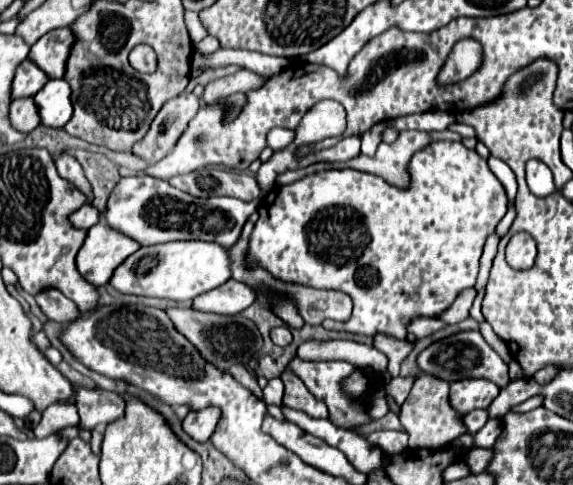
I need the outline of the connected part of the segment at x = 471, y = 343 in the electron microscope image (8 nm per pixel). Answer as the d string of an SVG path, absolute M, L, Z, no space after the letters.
M466 330L466 332L458 332L454 336L448 336L444 340L432 342L426 350L422 350L416 358L418 368L424 374L442 378L446 382L456 382L456 380L464 380L464 378L486 378L494 384L498 384L500 388L510 384L510 376L508 376L508 366L502 362L502 358L486 344L486 340L482 338L482 334L478 330Z

